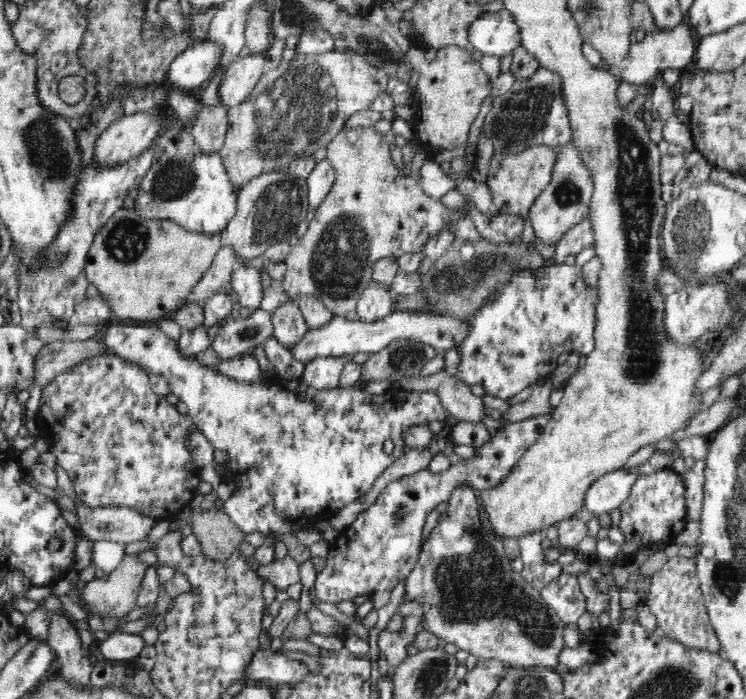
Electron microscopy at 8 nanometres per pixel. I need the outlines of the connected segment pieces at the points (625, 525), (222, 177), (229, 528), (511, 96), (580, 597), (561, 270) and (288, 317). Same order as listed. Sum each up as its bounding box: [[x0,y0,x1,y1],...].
[[618,466,687,550],[136,124,238,233],[192,509,246,559],[460,68,570,167],[541,573,586,625],[457,265,596,399],[272,303,308,351]]

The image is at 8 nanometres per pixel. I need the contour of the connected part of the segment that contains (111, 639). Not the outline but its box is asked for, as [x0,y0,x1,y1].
[100,633,144,661]

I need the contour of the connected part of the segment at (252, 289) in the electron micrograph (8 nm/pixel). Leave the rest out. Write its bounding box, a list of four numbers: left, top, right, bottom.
[231,266,263,308]

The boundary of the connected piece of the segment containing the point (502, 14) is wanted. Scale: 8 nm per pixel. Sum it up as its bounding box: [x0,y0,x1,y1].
[470,8,522,58]

